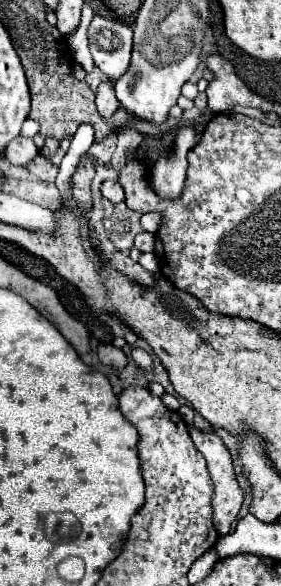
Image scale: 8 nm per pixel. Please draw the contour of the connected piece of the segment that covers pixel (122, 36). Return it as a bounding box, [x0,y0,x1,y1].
[89,16,133,82]

